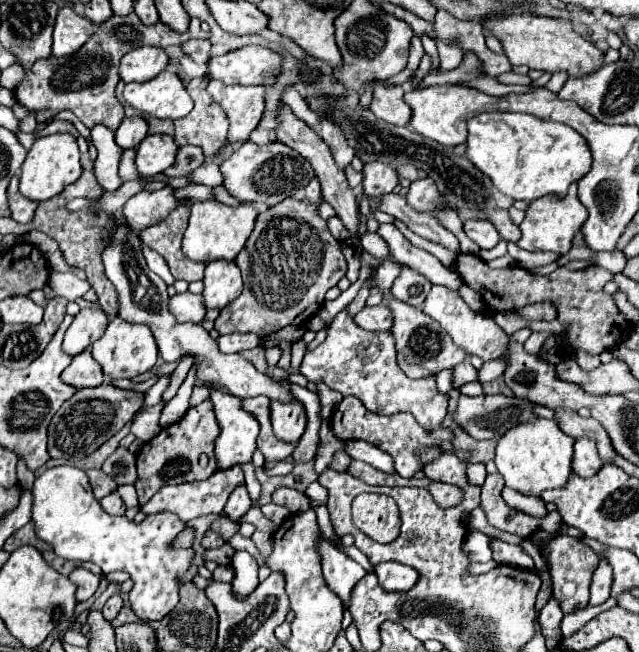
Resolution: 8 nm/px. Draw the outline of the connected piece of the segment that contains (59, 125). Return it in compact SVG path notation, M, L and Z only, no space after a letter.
M58 120L52 121L47 125L47 128L44 128L43 131L39 131L35 137L40 138L44 136L48 136L55 133L65 132L69 134L73 134L75 138L79 136L79 132L77 132L77 128L71 124L71 122L67 122L67 120Z

